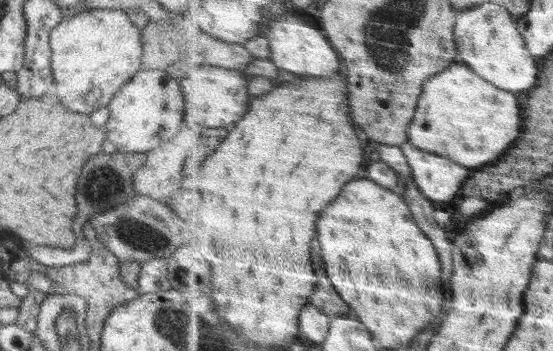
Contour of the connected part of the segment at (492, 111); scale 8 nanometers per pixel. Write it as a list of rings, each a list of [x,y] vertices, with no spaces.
[[[458,61],[426,83],[410,127],[414,146],[450,157],[470,168],[498,160],[522,134],[524,118],[514,92],[506,92]]]

